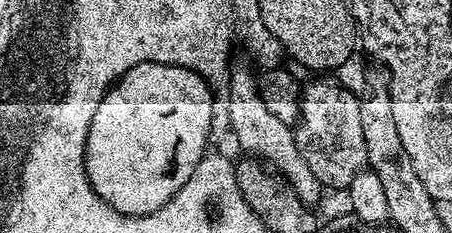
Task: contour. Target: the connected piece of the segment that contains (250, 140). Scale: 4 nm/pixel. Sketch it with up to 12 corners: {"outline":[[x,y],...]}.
{"outline":[[231,70],[228,129],[243,152],[282,176],[307,205],[324,194],[291,124],[258,83]]}

